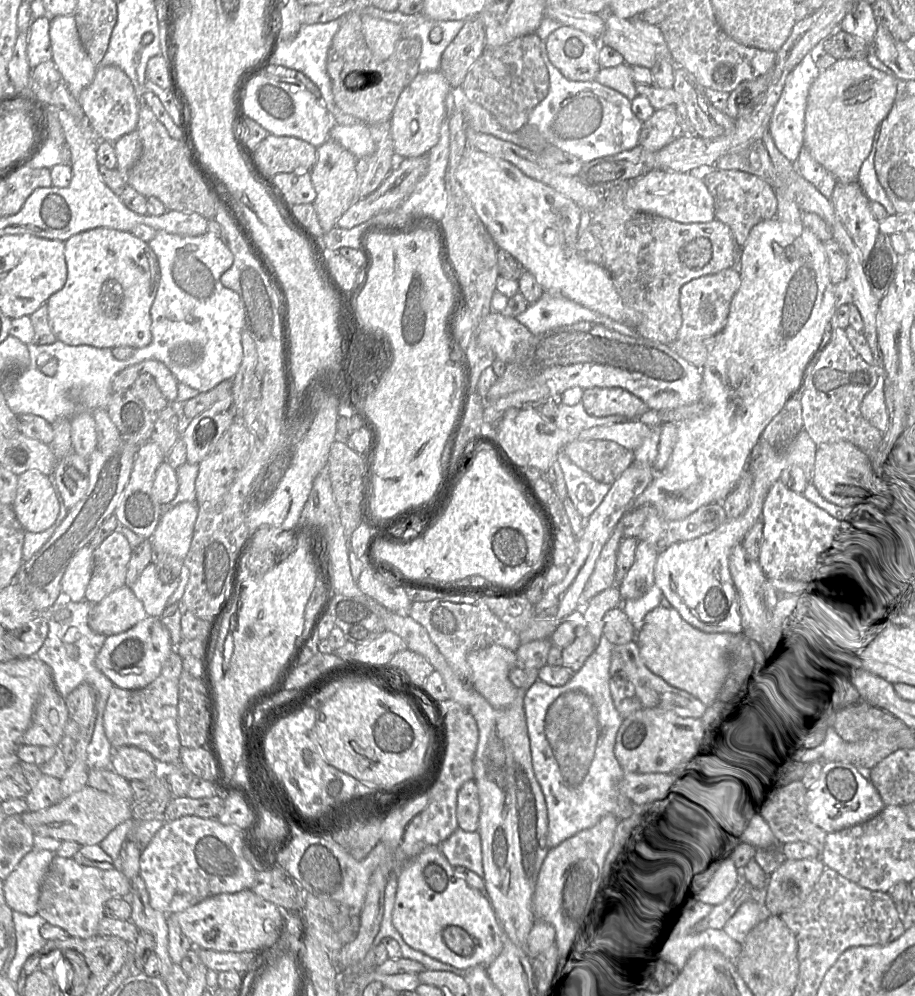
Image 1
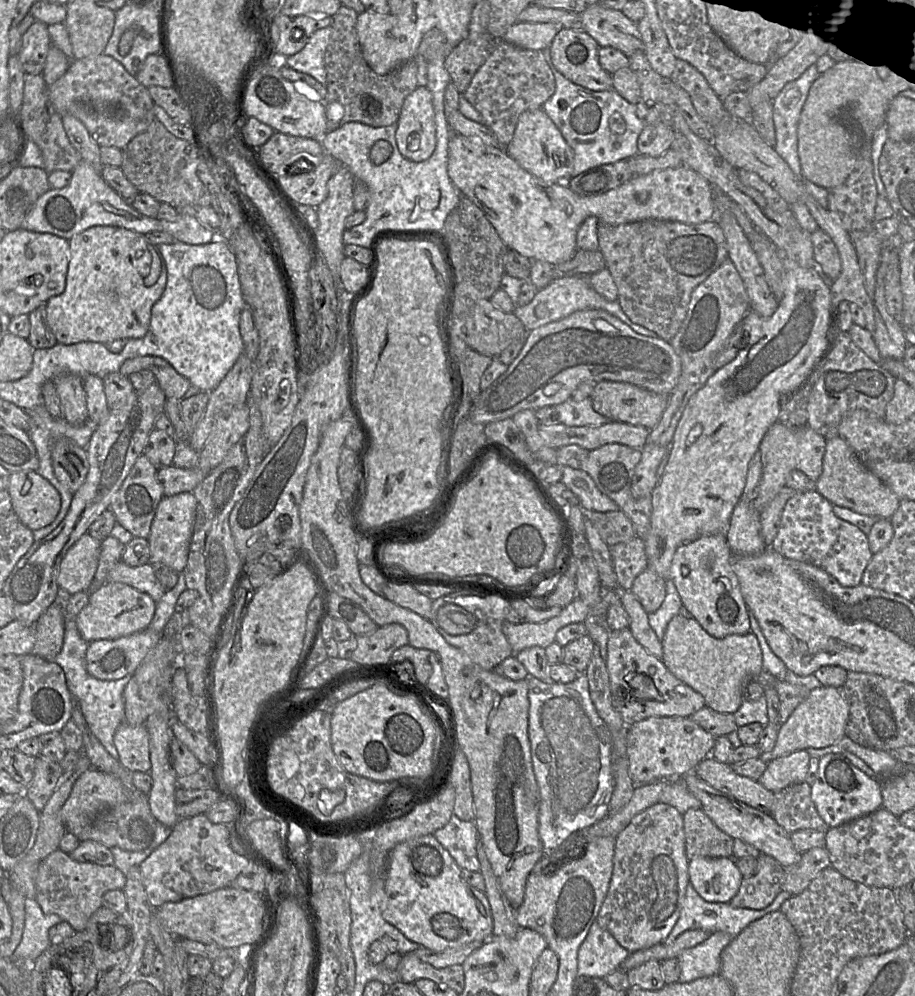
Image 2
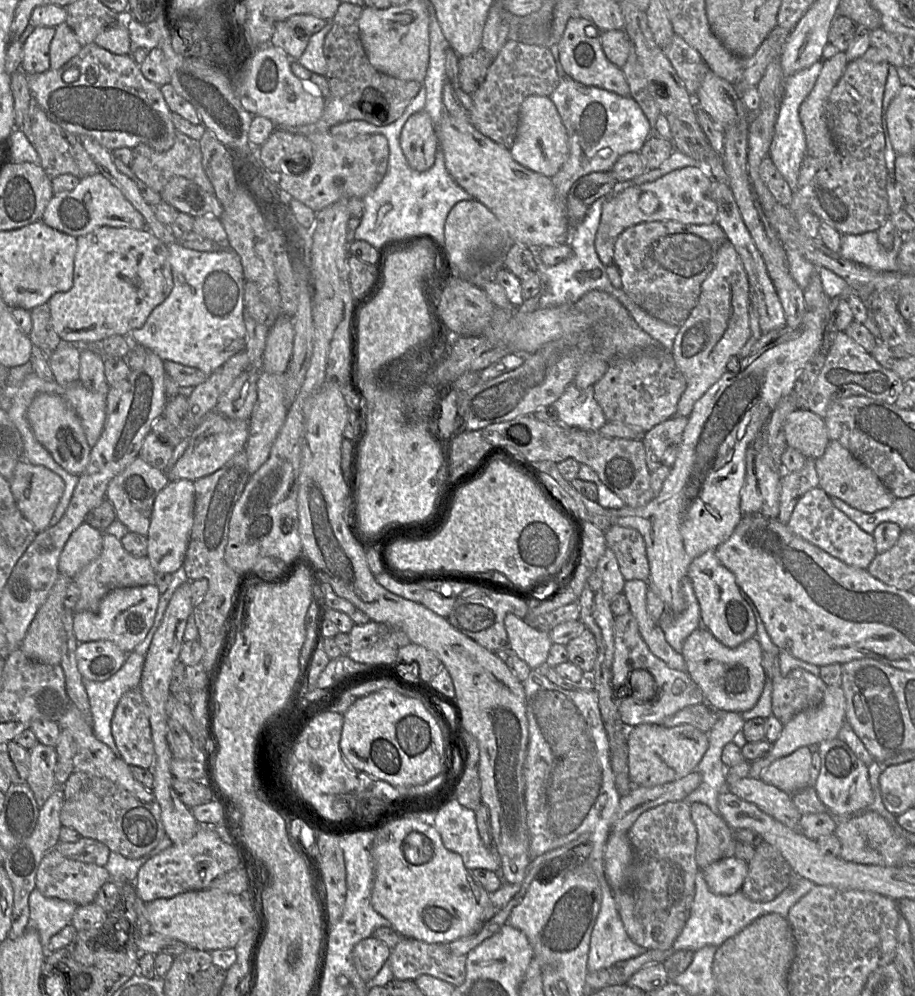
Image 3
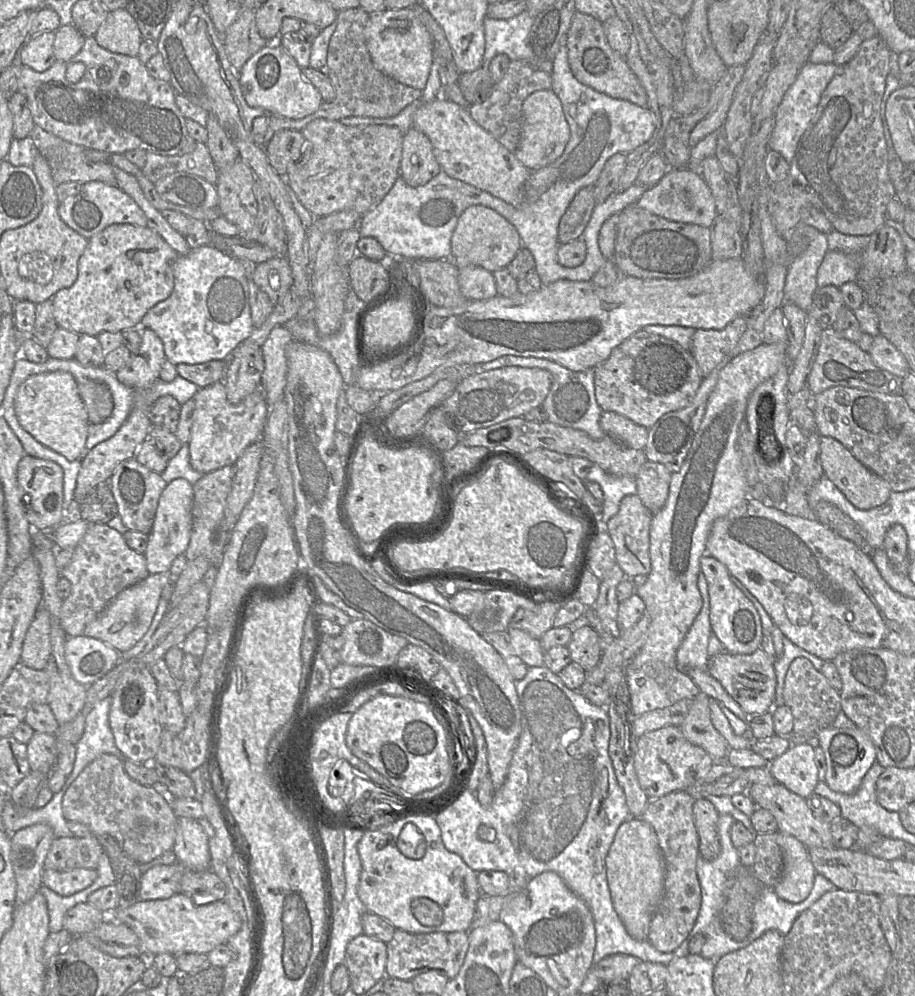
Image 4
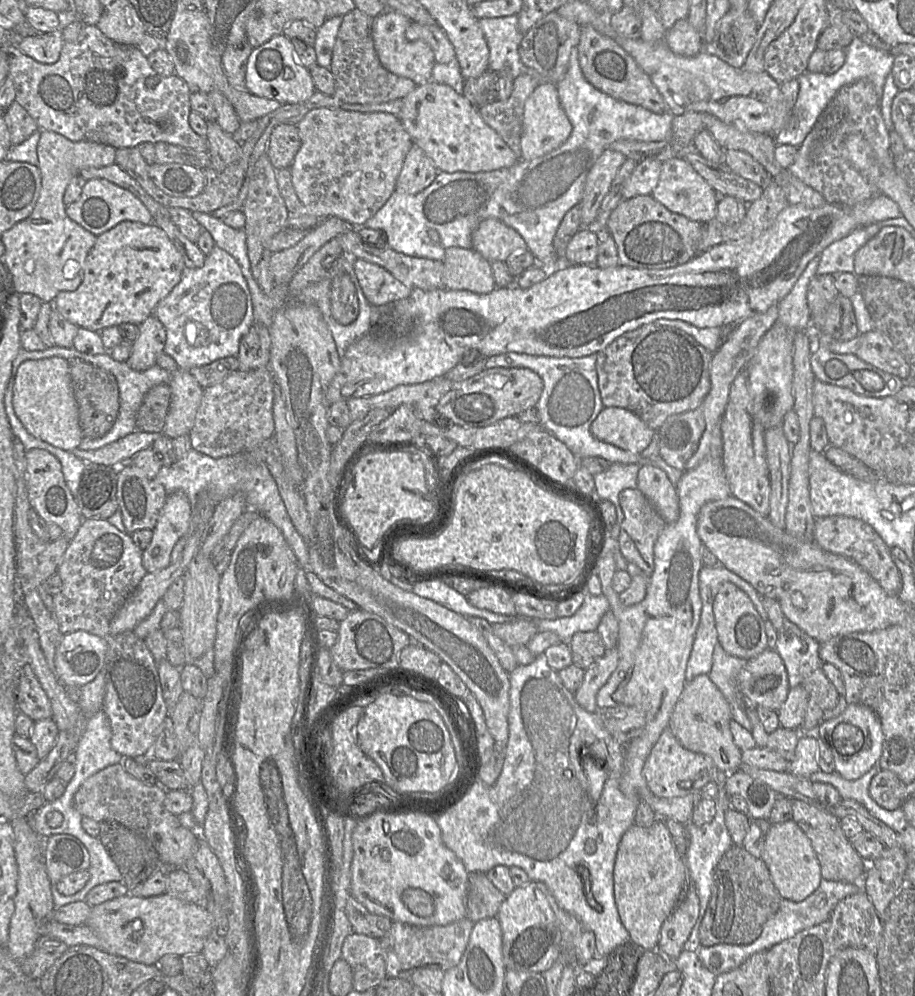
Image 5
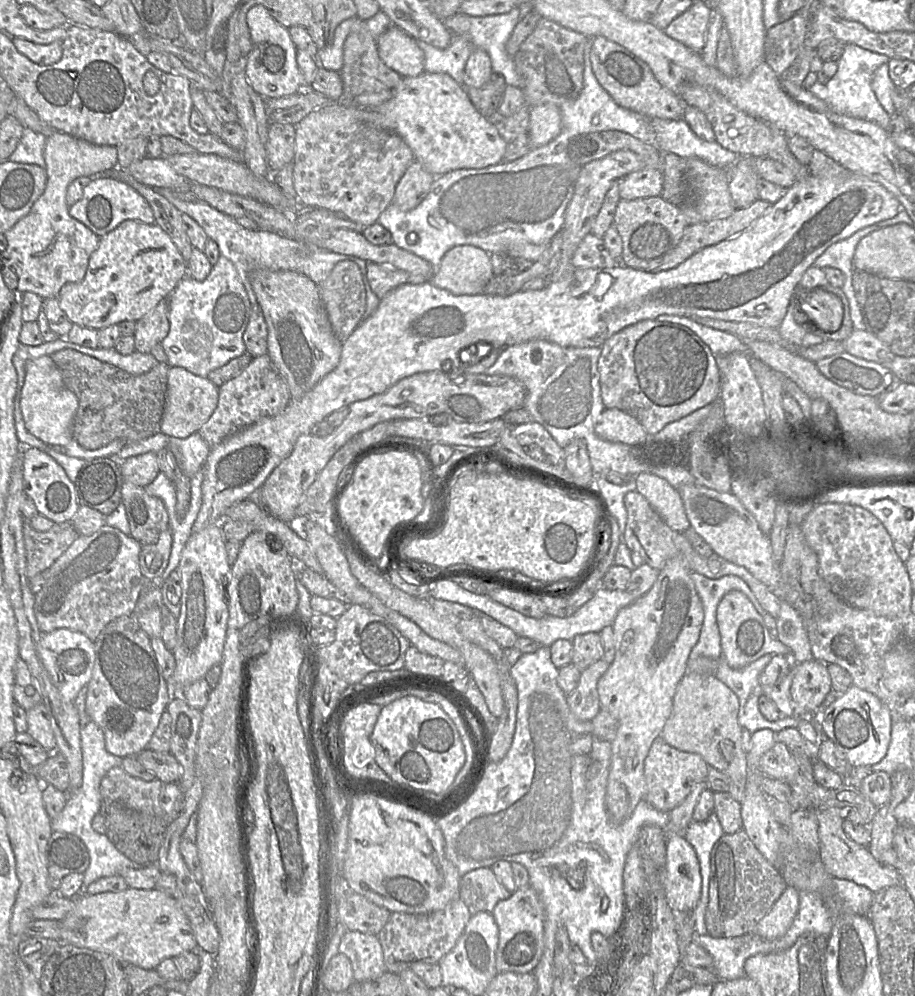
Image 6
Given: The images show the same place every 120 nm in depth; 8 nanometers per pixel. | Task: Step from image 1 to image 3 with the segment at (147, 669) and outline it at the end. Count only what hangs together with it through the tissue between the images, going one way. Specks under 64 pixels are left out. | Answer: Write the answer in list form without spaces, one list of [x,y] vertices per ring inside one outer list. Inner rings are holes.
[[[108,640],[79,643],[77,667],[83,678],[105,681],[116,674],[126,661],[127,653]]]

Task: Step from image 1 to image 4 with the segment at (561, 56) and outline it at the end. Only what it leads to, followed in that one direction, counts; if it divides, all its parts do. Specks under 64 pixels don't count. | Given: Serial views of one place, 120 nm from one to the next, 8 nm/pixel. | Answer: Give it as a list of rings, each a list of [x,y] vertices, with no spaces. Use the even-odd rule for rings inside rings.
[[[576,11],[566,37],[566,45],[571,71],[579,82],[611,97],[648,107],[644,87],[625,58],[610,47],[602,22],[591,15]]]

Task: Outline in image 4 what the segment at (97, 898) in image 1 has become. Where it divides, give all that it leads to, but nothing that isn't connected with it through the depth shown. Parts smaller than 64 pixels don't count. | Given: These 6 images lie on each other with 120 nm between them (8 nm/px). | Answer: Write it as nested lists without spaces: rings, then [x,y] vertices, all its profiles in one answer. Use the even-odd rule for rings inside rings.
[[[76,868],[69,871],[44,869],[42,885],[61,896],[71,896],[89,887],[97,876],[95,869]]]

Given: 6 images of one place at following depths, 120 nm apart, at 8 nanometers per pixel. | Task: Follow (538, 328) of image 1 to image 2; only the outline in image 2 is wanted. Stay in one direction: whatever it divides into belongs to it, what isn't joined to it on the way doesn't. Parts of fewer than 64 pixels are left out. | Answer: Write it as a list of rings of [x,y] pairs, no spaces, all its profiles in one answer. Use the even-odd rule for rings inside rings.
[[[588,274],[564,276],[552,280],[546,287],[538,290],[534,298],[525,306],[515,306],[513,313],[521,320],[526,331],[532,331],[550,322],[560,320],[576,311],[587,309],[601,309],[620,319],[638,334],[657,337],[647,328],[635,324],[622,310],[619,301],[608,301],[598,294],[589,283]]]

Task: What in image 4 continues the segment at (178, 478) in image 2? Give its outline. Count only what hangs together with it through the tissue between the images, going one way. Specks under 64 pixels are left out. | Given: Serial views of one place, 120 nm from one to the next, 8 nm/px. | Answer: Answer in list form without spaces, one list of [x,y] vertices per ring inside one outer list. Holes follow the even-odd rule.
[[[219,381],[205,388],[199,388],[193,396],[193,400],[195,402],[195,409],[188,449],[190,465],[194,470],[207,474],[225,466],[235,465],[240,455],[248,446],[262,439],[269,414],[269,406],[261,389],[255,390],[241,402],[232,404],[227,399],[224,381]]]

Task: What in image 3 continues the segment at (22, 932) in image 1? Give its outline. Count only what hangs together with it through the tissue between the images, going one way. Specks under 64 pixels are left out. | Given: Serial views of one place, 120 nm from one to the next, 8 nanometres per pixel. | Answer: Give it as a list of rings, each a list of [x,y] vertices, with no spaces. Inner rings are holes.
[[[35,888],[29,896],[30,915],[27,929],[38,931],[45,949],[53,935],[71,924],[78,907],[77,904],[69,901],[45,897]]]

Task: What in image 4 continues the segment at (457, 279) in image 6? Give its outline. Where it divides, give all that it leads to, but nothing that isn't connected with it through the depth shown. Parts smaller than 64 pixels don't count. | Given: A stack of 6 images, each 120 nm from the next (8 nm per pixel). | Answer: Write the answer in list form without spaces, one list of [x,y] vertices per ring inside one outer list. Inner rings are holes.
[[[474,265],[459,268],[458,284],[467,300],[488,300],[498,295],[494,274]]]

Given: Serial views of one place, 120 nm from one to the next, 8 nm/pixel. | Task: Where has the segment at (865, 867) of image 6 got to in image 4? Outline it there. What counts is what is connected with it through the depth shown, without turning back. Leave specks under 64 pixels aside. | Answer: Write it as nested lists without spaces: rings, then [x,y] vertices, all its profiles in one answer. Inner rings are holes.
[[[779,783],[770,786],[751,784],[746,794],[753,800],[757,808],[766,809],[773,814],[778,825],[777,832],[784,832],[792,835],[801,841],[807,848],[834,848],[831,824],[816,818],[808,807],[805,798],[789,791]]]

